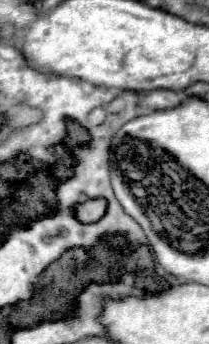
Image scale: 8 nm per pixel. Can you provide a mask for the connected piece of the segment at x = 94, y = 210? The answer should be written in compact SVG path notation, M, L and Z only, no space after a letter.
M99 197L99 199L89 201L89 205L83 207L83 211L77 211L75 217L81 223L95 223L95 221L99 221L105 215L105 211L107 211L107 201L103 197Z

